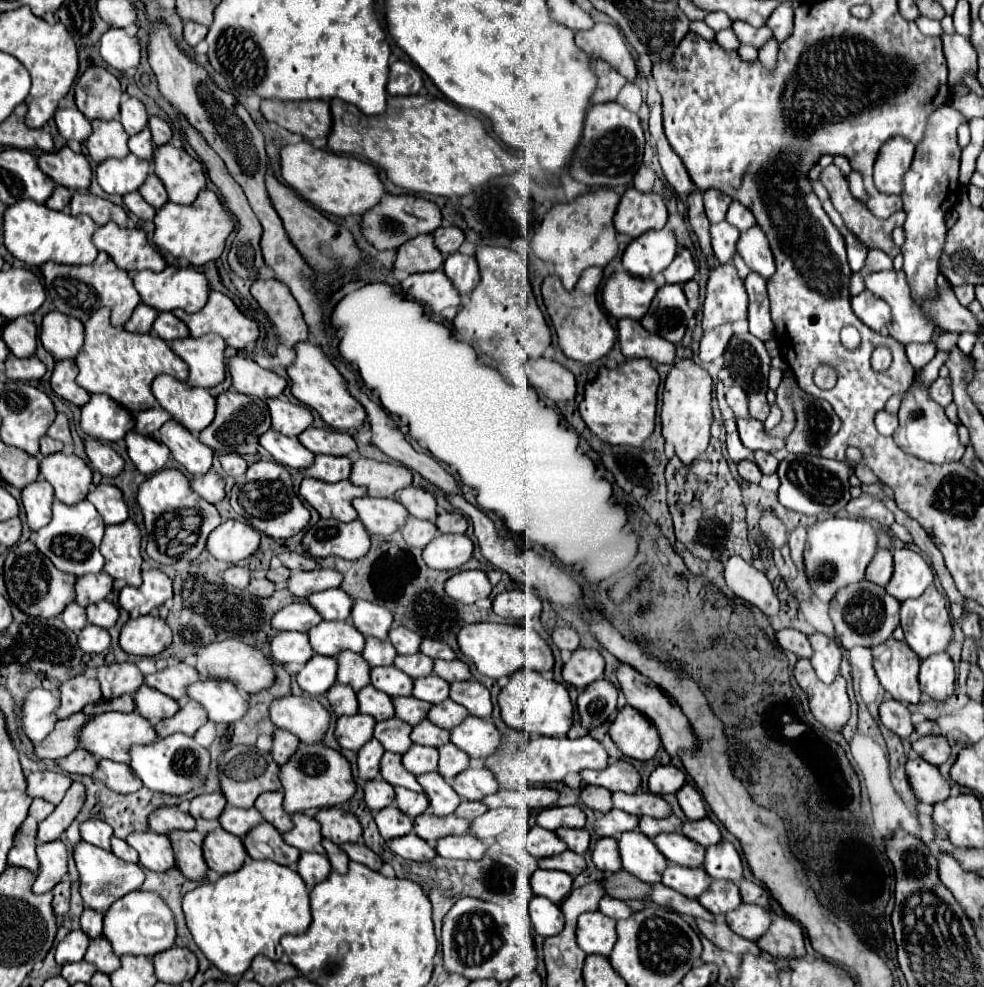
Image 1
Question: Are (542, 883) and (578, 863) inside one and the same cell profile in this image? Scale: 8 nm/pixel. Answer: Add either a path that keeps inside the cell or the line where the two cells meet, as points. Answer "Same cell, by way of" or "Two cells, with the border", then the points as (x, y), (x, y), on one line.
Two cells, with the border (539, 869), (560, 870), (574, 877)

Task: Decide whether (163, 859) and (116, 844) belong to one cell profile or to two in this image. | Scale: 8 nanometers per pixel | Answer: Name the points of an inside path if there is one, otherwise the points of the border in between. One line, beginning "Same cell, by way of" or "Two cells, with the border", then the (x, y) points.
Two cells, with the border (125, 839), (125, 842), (127, 842), (129, 846), (132, 846), (137, 851), (138, 864)

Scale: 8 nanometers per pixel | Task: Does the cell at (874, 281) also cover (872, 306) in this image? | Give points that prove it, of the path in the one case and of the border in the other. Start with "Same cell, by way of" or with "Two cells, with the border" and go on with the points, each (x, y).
Two cells, with the border (867, 289), (890, 306), (891, 321), (886, 325), (885, 332)

